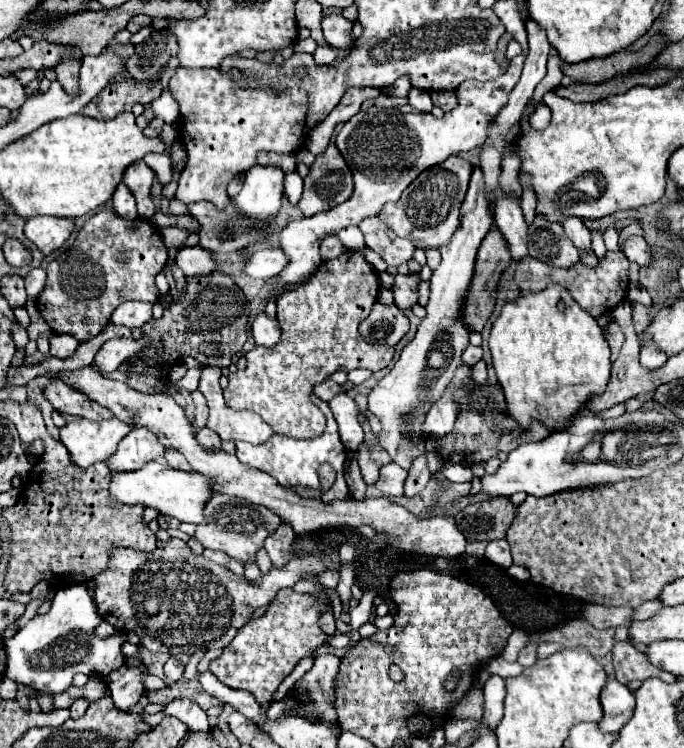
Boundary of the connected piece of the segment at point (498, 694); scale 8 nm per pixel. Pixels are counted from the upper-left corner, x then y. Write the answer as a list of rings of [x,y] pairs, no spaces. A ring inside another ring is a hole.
[[[496,674],[488,676],[488,680],[482,686],[484,692],[484,716],[482,722],[494,730],[494,726],[502,718],[502,702],[504,702],[504,680]]]

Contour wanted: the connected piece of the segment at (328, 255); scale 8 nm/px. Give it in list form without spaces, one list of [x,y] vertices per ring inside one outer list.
[[[328,236],[320,244],[320,256],[322,256],[322,260],[338,258],[338,254],[342,254],[342,252],[344,252],[344,246],[340,244],[340,240],[336,236]]]

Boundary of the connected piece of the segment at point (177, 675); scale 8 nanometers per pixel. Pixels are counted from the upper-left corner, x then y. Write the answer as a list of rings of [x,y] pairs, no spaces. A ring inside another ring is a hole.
[[[170,658],[170,660],[164,664],[164,676],[166,676],[168,680],[172,680],[172,682],[178,682],[178,680],[182,678],[182,672],[184,672],[184,666],[182,666],[178,660],[174,660],[174,658]]]

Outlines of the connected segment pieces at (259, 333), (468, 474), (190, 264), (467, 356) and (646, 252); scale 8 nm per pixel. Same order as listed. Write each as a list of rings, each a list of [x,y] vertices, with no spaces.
[[[258,314],[252,322],[252,336],[258,346],[276,346],[280,340],[280,326],[266,314]]]
[[[446,462],[440,472],[442,472],[448,480],[452,480],[452,482],[470,482],[472,476],[474,476],[472,470],[470,470],[470,466],[464,466],[464,464],[450,464],[450,462]]]
[[[198,246],[180,250],[176,256],[176,264],[184,272],[186,278],[202,278],[202,276],[208,276],[210,272],[214,272],[214,260],[212,260],[210,252],[202,250]]]
[[[470,344],[470,346],[464,350],[464,354],[462,354],[462,362],[468,364],[468,366],[474,366],[480,358],[482,358],[482,348],[472,346],[472,344]]]
[[[642,236],[626,238],[624,244],[622,244],[622,252],[626,254],[626,258],[630,262],[636,262],[638,266],[646,266],[652,258],[652,252],[650,252],[650,248],[648,248],[648,244]]]

